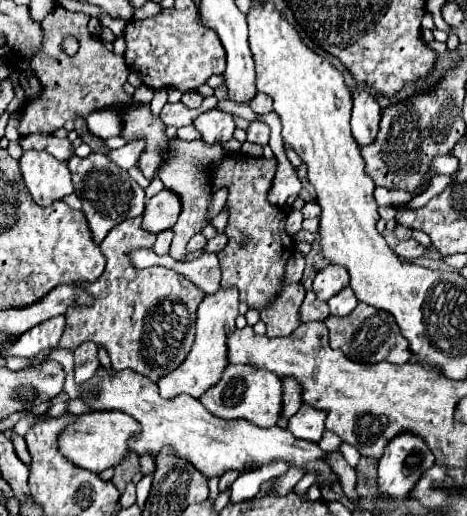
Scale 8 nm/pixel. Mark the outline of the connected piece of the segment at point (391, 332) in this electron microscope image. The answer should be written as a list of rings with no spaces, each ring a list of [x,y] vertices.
[[[358,303],[358,307],[346,315],[346,317],[328,317],[324,319],[324,325],[330,333],[330,347],[340,349],[348,359],[358,363],[396,363],[402,365],[412,359],[412,353],[408,349],[408,341],[400,335],[400,329],[390,313],[384,313],[380,309],[374,309],[366,303]]]

